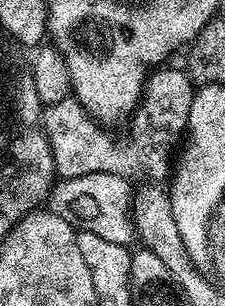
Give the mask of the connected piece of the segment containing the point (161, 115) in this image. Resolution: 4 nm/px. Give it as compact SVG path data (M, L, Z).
M158 68L150 73L144 95L128 119L129 135L118 142L105 142L106 131L89 117L78 98L70 96L42 109L39 125L51 144L53 169L58 179L107 172L130 180L141 178L137 180L161 184L170 177L175 151L189 125L195 83L184 69L165 69L169 68Z

